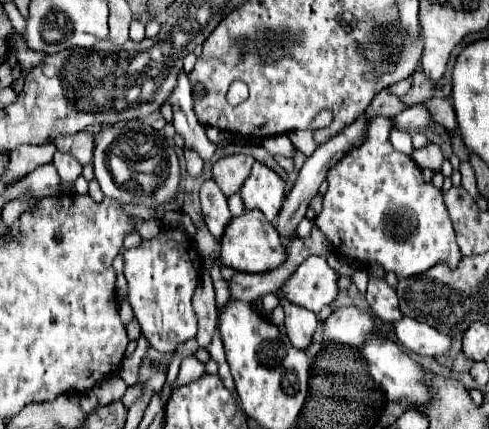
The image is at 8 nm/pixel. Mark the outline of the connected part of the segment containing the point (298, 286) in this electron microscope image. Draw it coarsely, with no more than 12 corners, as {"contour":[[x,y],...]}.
{"contour":[[308,257],[278,295],[320,313],[338,295],[340,273]]}

